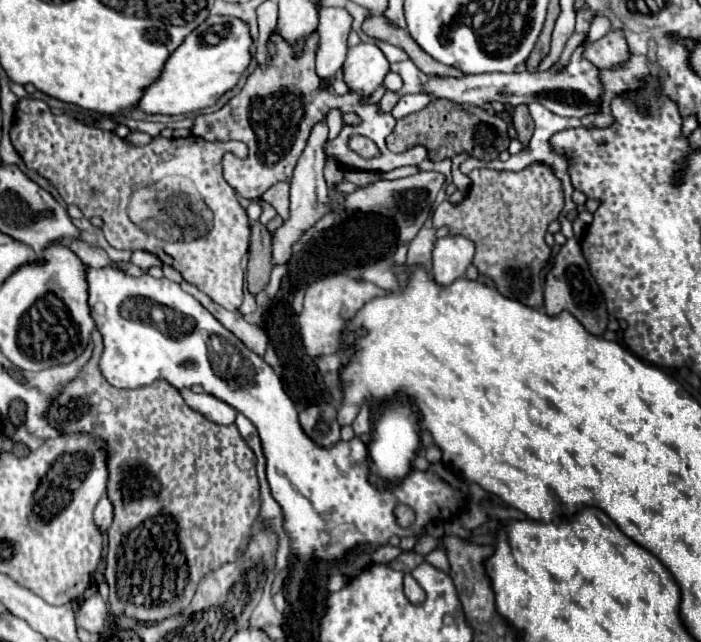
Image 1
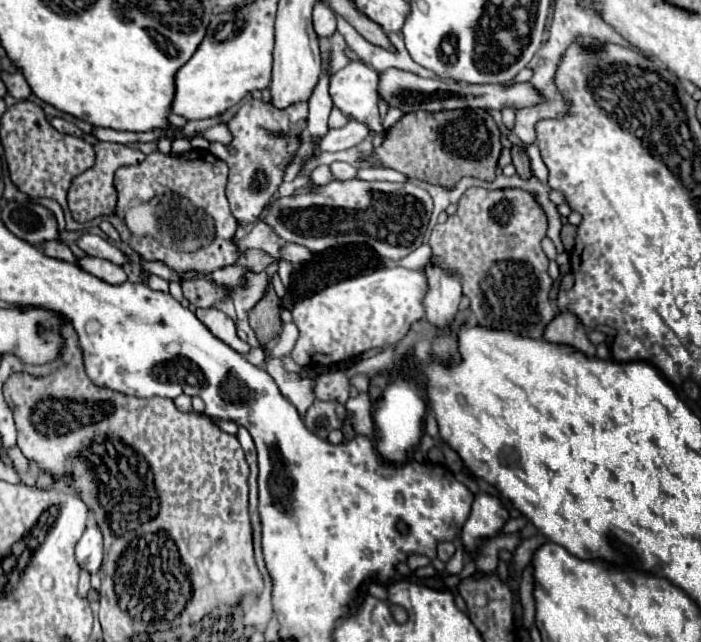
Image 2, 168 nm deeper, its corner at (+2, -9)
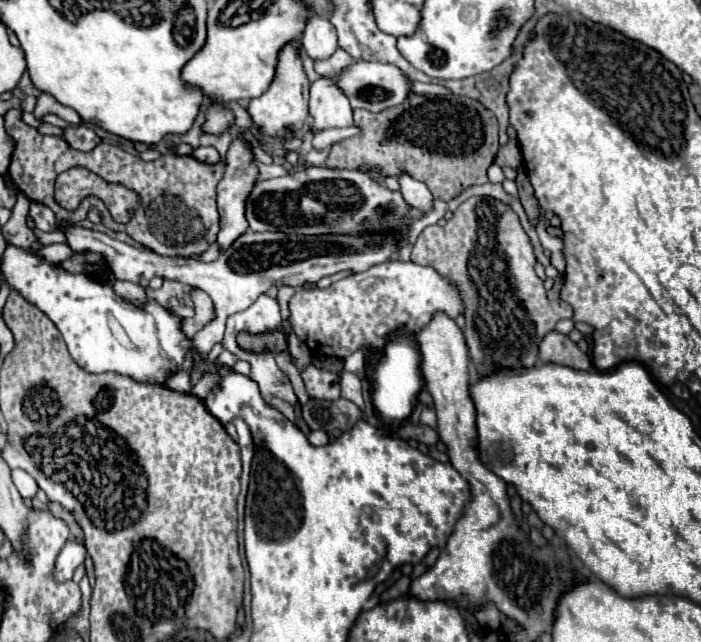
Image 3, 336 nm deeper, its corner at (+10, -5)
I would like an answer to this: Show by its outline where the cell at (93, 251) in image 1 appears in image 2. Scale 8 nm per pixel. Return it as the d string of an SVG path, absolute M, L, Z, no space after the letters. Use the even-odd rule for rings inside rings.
M44 241L40 243L42 251L48 255L48 257L54 257L54 259L62 259L62 261L68 261L68 263L76 263L76 257L72 255L72 251L68 249L68 245L60 243L60 241Z

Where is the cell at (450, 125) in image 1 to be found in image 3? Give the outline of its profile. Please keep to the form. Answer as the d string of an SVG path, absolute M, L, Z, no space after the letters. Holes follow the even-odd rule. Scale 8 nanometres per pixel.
M412 93L402 105L384 109L382 113L370 113L366 109L354 111L354 123L362 129L362 137L344 139L330 149L330 157L326 159L326 167L334 169L358 169L360 165L380 165L386 175L400 175L402 171L410 173L414 179L428 185L434 199L450 201L460 195L470 185L482 185L488 181L488 167L494 161L498 151L498 123L490 109L482 103L462 97L462 95L446 95L446 97L424 97Z

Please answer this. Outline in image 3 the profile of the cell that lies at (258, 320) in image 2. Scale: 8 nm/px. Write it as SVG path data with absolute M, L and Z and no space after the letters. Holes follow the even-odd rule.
M240 333L238 335L238 345L248 349L248 351L272 351L278 353L286 349L284 333L260 333L258 337L250 337L250 333Z

